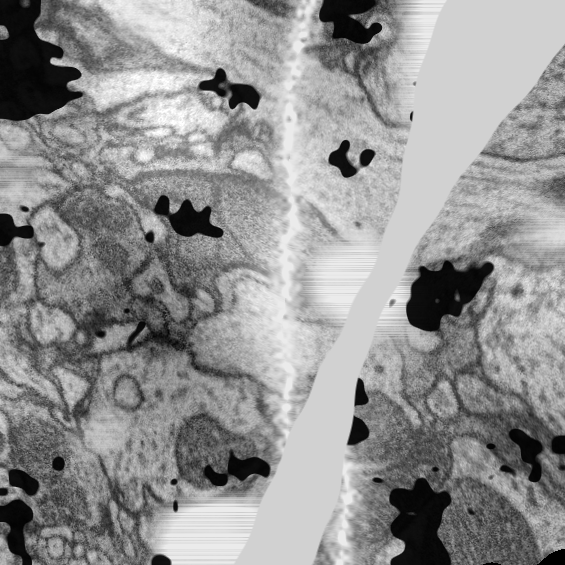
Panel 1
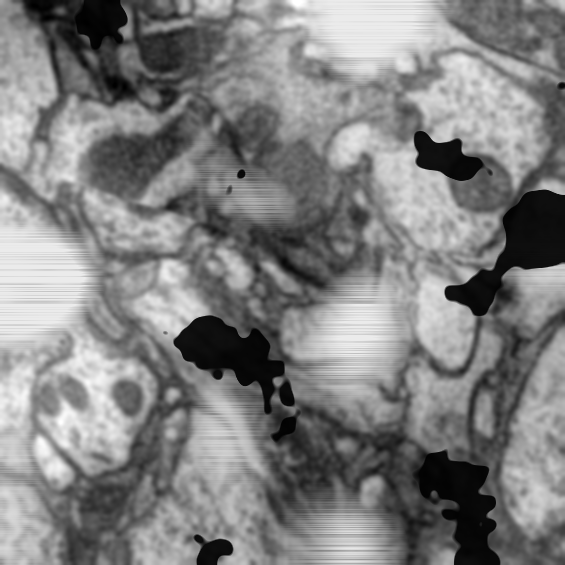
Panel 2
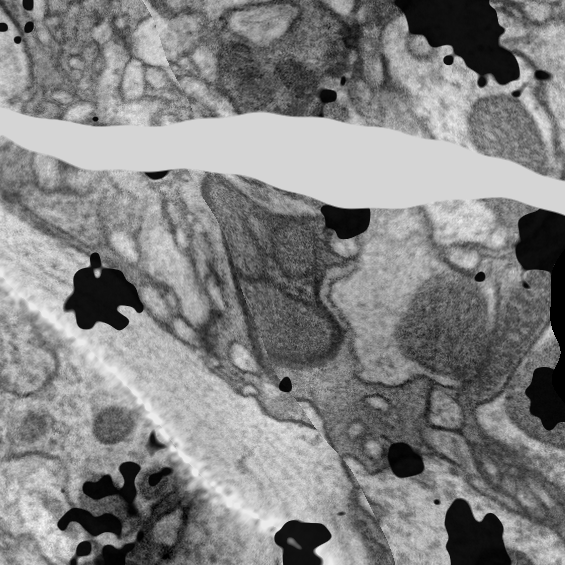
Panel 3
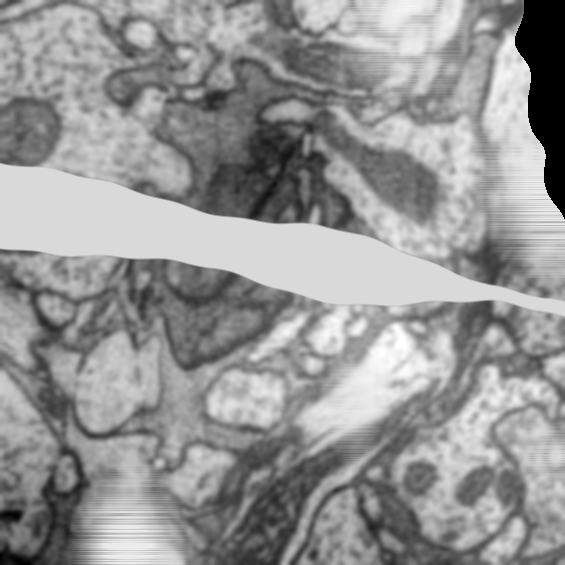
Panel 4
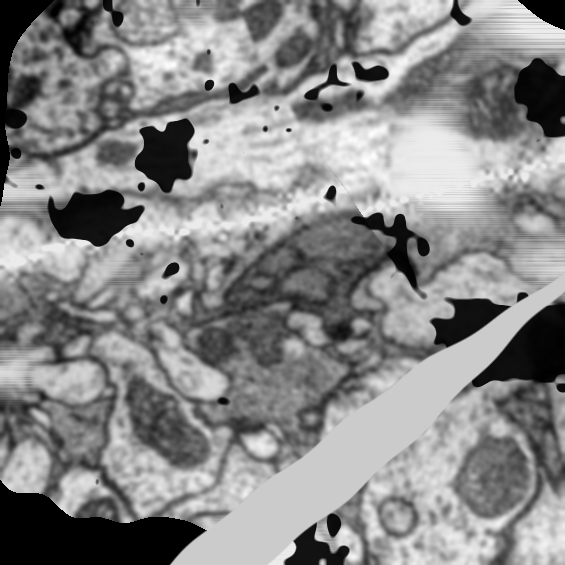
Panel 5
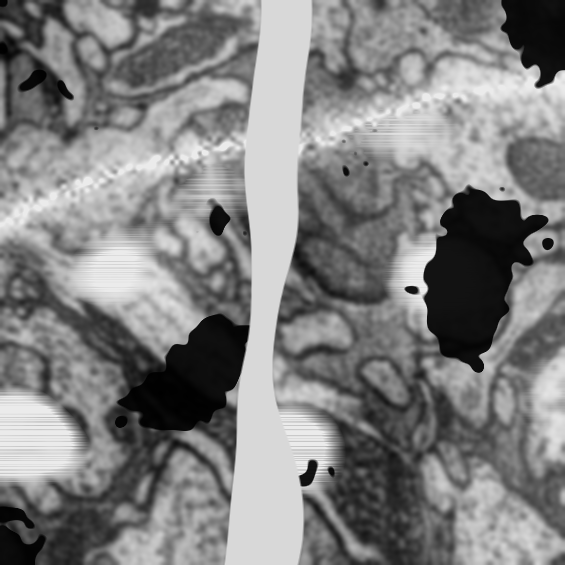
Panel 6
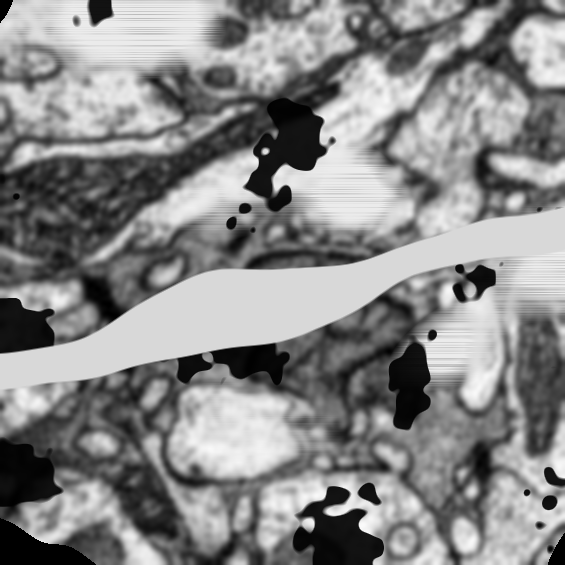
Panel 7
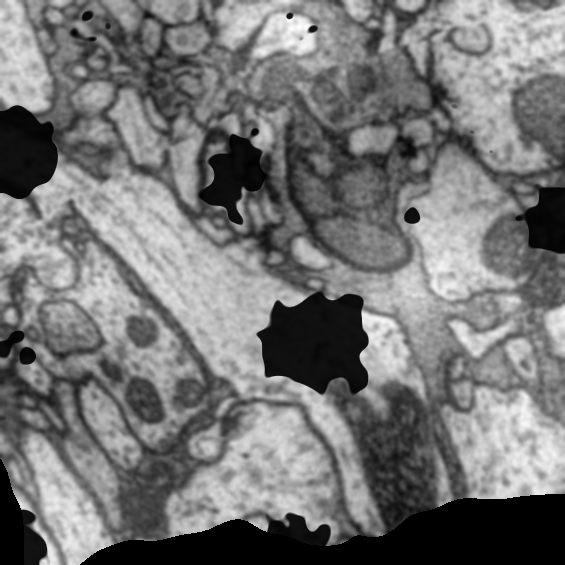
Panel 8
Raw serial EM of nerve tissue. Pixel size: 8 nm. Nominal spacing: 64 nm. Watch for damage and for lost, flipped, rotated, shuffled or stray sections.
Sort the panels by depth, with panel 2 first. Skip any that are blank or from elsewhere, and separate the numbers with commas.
2, 4, 6, 7, 5, 8, 1, 3

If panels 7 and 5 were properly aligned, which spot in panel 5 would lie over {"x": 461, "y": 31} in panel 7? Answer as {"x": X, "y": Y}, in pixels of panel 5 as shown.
{"x": 66, "y": 172}

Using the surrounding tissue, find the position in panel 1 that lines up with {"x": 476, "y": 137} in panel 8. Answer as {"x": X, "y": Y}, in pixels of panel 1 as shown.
{"x": 213, "y": 369}

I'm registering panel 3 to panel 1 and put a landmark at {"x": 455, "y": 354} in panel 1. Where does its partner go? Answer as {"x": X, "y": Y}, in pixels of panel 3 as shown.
{"x": 412, "y": 435}

